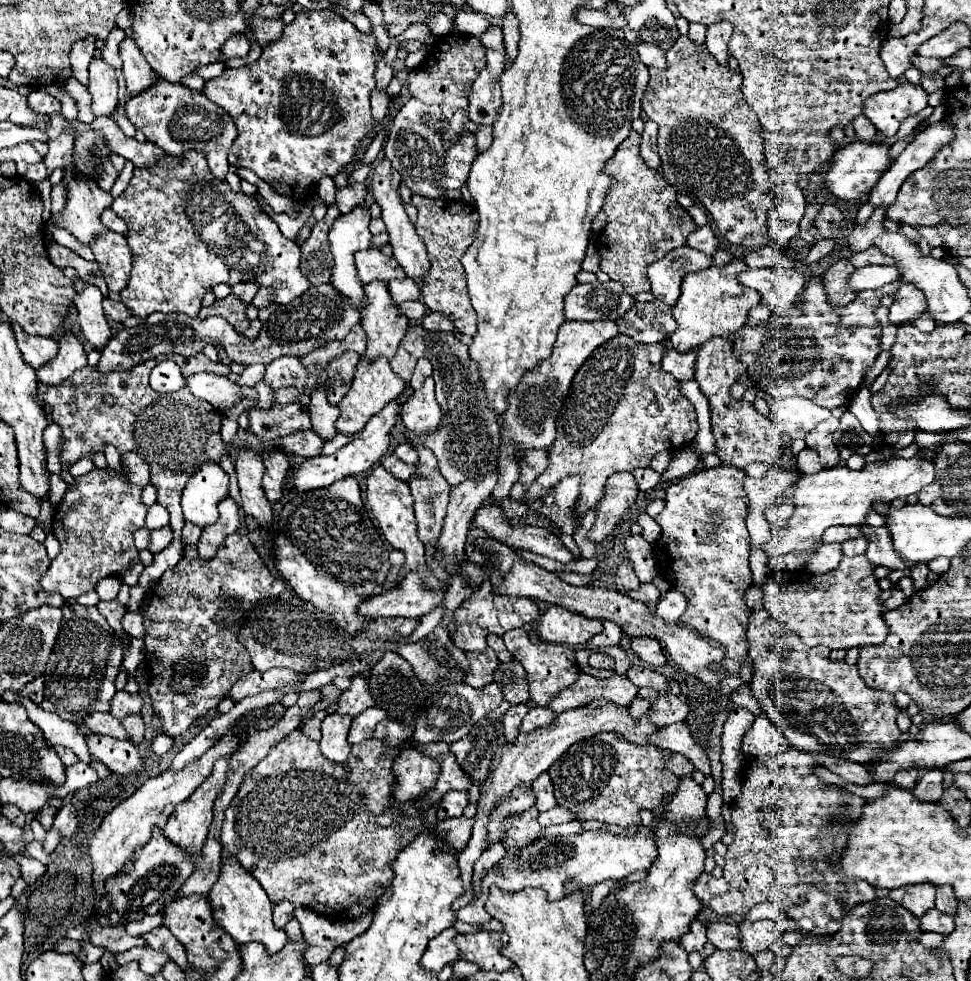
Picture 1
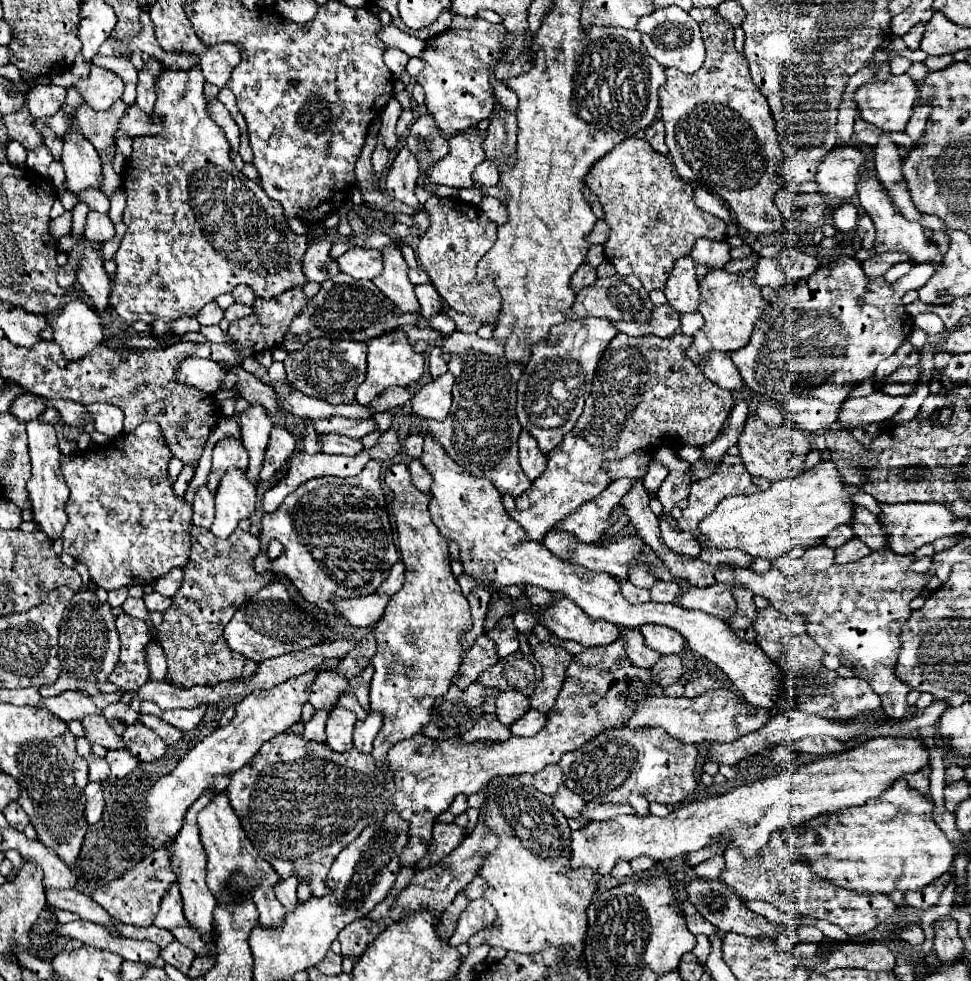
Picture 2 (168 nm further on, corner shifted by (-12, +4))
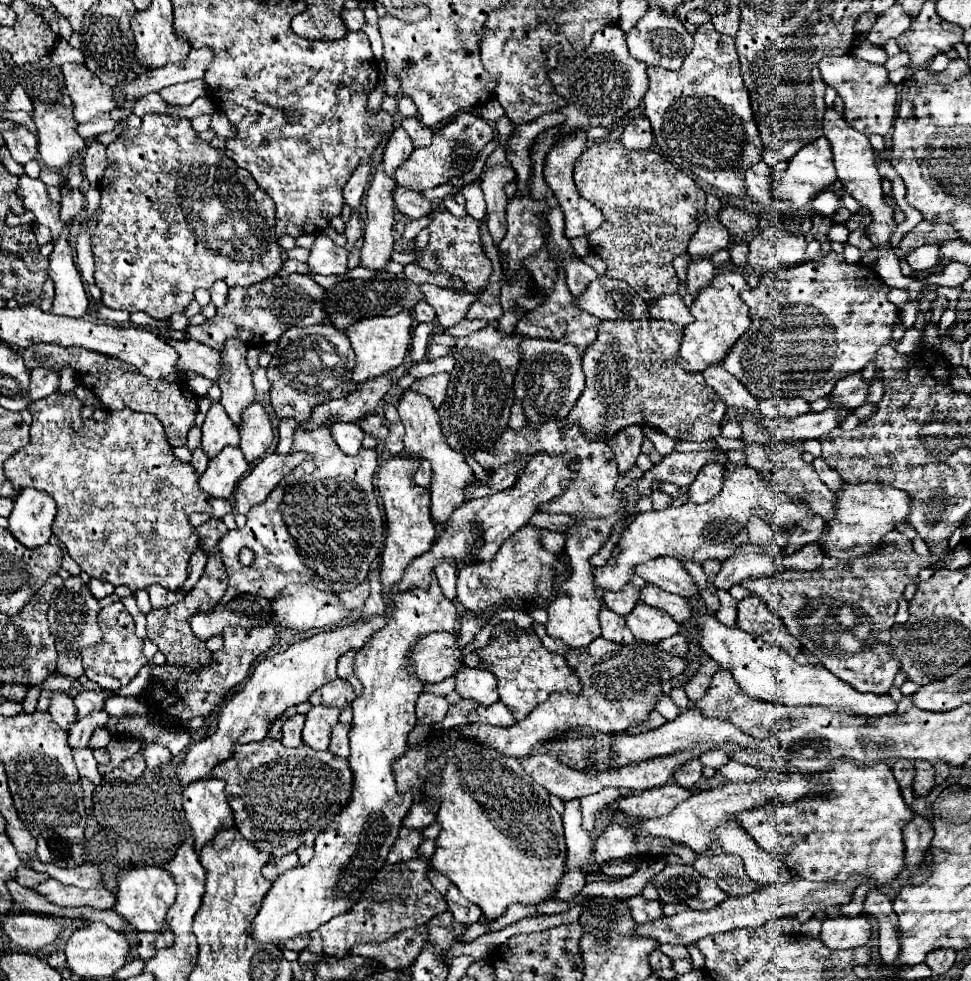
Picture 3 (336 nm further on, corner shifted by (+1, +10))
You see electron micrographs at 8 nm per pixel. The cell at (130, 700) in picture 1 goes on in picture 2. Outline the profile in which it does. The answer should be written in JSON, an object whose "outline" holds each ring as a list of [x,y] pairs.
{"outline":[[[113,702],[103,710],[103,716],[107,722],[115,728],[117,734],[123,734],[133,722],[137,722],[137,712],[131,706],[125,706],[121,702]]]}

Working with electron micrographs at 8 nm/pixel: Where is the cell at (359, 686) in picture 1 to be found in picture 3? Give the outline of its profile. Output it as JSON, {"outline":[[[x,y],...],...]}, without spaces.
{"outline":[[[350,650],[350,652],[346,652],[346,654],[340,656],[340,660],[338,660],[338,676],[344,678],[344,680],[348,680],[348,682],[354,686],[356,696],[360,696],[362,684],[358,682],[356,674],[354,674],[354,654],[356,654],[356,652]]]}

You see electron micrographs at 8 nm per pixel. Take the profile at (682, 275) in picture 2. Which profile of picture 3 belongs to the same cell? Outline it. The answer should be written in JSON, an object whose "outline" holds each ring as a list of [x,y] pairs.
{"outline":[[[678,292],[656,298],[650,306],[650,314],[656,320],[668,320],[668,322],[674,322],[680,326],[686,326],[692,322],[690,310],[686,308],[686,304],[682,302],[682,296]]]}

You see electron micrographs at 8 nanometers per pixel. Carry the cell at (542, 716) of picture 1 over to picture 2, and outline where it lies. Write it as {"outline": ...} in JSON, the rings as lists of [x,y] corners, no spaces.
{"outline":[[[531,708],[517,722],[513,722],[509,730],[513,736],[535,736],[543,728],[543,724],[545,724],[545,714]]]}

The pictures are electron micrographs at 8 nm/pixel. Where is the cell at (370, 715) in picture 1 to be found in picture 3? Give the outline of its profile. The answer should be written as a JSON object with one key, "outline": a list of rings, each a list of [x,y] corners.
{"outline":[[[336,724],[332,730],[332,742],[330,748],[332,754],[348,758],[350,756],[350,744],[348,744],[348,734],[350,734],[350,724]]]}

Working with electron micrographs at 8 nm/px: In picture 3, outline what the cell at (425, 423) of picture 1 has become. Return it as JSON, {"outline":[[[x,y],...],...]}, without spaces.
{"outline":[[[434,374],[434,376],[428,376],[424,380],[416,380],[410,390],[418,392],[418,394],[424,394],[430,398],[432,404],[436,404],[436,408],[442,404],[444,400],[444,394],[446,394],[446,384],[448,384],[448,374]]]}

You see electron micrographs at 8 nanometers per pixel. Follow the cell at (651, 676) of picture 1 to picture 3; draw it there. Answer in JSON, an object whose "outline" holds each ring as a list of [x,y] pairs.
{"outline":[[[602,608],[600,610],[600,624],[602,624],[602,638],[618,642],[618,644],[632,644],[634,642],[632,632],[626,628],[624,616],[620,616],[608,608]]]}

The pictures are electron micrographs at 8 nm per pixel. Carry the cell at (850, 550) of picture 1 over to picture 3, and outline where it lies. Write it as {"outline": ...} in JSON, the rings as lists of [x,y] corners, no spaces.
{"outline":[[[812,542],[812,544],[802,546],[792,556],[782,558],[778,562],[778,566],[786,566],[786,568],[794,568],[794,570],[816,570],[822,566],[824,558],[826,558],[824,548],[818,542]]]}

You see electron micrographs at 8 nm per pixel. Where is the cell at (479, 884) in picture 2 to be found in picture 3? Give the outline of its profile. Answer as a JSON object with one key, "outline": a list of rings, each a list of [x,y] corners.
{"outline":[[[432,870],[432,872],[430,872],[430,876],[428,876],[428,880],[432,882],[432,886],[434,886],[442,896],[448,892],[448,888],[450,888],[450,884],[452,884],[452,882],[450,882],[450,878],[448,878],[448,876],[444,876],[444,874],[442,874],[442,872],[438,872],[438,870]]]}

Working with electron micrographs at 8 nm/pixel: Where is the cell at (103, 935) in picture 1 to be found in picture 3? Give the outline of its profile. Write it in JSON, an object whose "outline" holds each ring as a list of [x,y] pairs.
{"outline":[[[24,864],[18,868],[18,884],[22,884],[24,888],[36,888],[38,884],[42,884],[44,880],[48,880],[50,876],[48,874],[40,874],[40,872],[34,872],[32,868],[26,868]]]}

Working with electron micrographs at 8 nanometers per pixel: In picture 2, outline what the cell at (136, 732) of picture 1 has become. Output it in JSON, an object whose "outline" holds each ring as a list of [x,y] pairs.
{"outline":[[[135,722],[133,726],[129,726],[123,734],[125,738],[125,746],[127,750],[139,758],[141,762],[153,762],[153,760],[161,760],[167,752],[167,744],[147,726],[143,726],[141,722]]]}

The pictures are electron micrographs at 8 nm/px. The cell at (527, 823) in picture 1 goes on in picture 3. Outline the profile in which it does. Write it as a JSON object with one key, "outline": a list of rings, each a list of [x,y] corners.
{"outline":[[[456,746],[448,752],[448,762],[442,772],[442,784],[436,788],[424,788],[424,798],[440,798],[440,810],[436,820],[442,824],[442,832],[436,842],[432,866],[446,874],[468,898],[482,908],[486,920],[498,920],[506,914],[510,904],[534,904],[540,906],[554,898],[556,884],[566,874],[566,840],[560,814],[550,806],[550,794],[540,788],[530,776],[524,776],[520,760],[500,756],[476,746]]]}

